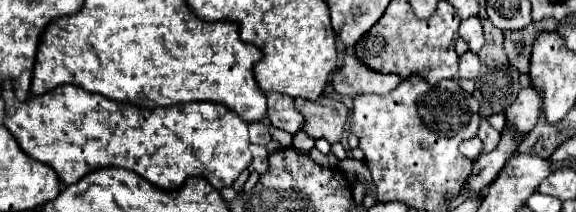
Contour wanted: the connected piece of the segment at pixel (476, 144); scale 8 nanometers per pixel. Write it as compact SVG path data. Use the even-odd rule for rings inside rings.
M470 138L470 140L464 140L458 148L466 158L476 158L480 152L482 152L482 142L480 138Z

